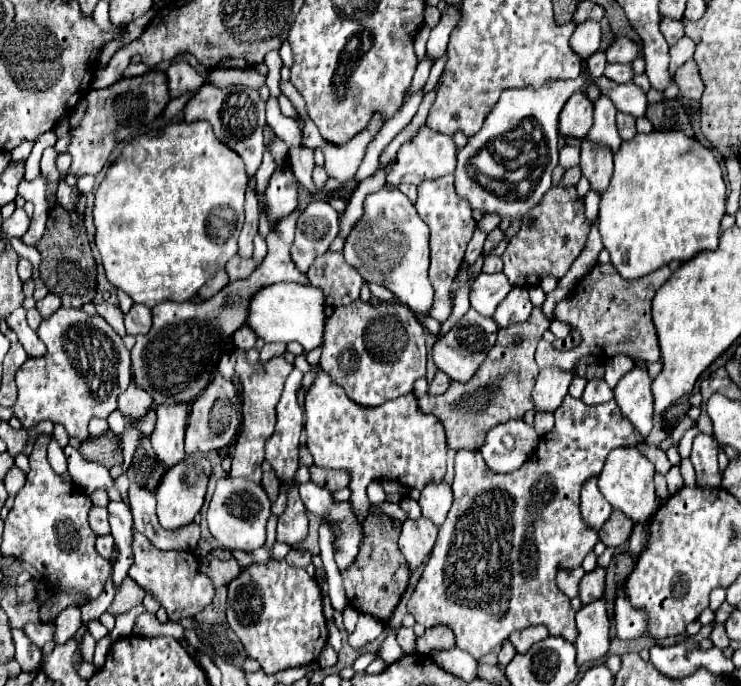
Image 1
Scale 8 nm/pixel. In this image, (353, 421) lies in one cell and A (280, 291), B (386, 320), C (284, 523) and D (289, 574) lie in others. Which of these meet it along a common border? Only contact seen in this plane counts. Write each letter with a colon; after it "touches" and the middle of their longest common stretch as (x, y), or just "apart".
A: apart
B: touches (352, 399)
C: apart
D: apart

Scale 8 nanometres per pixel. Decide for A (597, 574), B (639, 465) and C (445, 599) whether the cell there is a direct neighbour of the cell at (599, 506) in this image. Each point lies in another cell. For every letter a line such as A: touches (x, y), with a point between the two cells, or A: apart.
A: apart
B: touches (602, 495)
C: touches (578, 506)

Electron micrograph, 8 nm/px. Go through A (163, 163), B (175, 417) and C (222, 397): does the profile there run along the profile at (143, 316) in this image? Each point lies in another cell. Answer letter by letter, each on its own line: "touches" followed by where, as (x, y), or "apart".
A: touches (144, 304)
B: apart
C: apart

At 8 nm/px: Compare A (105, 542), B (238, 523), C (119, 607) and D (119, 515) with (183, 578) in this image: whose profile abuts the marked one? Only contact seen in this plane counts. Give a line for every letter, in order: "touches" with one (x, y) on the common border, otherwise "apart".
A: apart
B: apart
C: touches (137, 584)
D: touches (132, 553)

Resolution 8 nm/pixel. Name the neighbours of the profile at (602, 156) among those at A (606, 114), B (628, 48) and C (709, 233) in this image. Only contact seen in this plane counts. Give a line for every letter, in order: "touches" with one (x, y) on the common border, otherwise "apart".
A: touches (599, 145)
B: apart
C: touches (610, 177)

